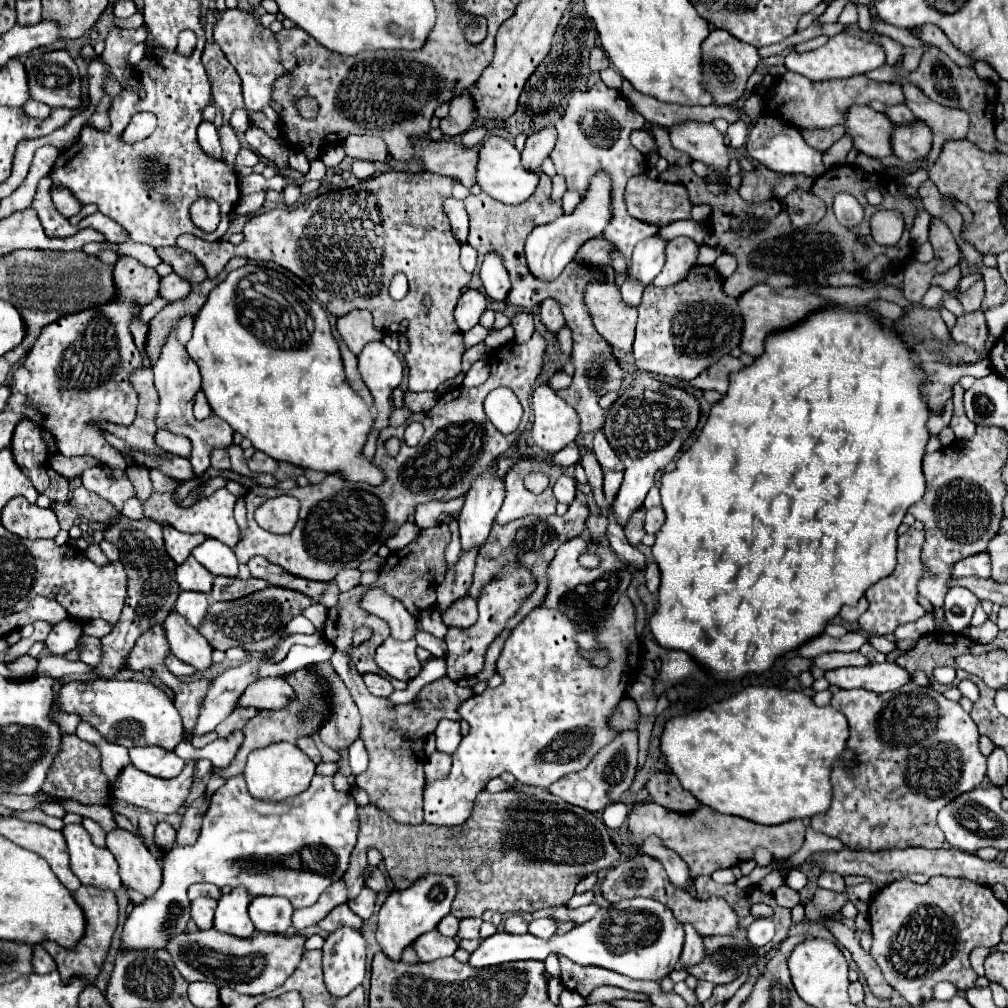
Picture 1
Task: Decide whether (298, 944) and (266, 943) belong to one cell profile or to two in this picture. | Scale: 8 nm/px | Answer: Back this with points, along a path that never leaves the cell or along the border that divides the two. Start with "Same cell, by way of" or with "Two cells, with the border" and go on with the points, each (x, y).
Same cell, by way of (282, 942)

